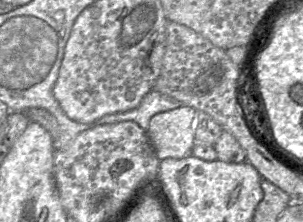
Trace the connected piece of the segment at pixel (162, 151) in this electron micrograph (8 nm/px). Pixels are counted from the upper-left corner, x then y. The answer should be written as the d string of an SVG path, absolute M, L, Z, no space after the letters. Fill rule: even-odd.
M186 105L157 113L150 119L146 133L160 161L191 154L195 123L196 110Z

